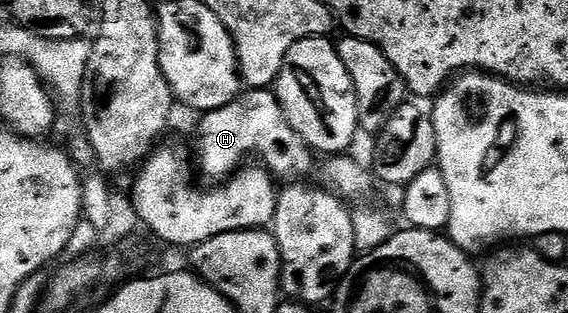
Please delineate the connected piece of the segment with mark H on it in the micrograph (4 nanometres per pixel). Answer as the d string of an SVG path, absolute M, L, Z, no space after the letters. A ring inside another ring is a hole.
M249 88L242 91L231 104L206 111L193 136L193 150L199 159L198 171L213 182L221 182L237 172L246 161L245 156L257 154L260 165L278 179L299 180L309 176L315 164L314 151L298 136L286 120L274 91Z

